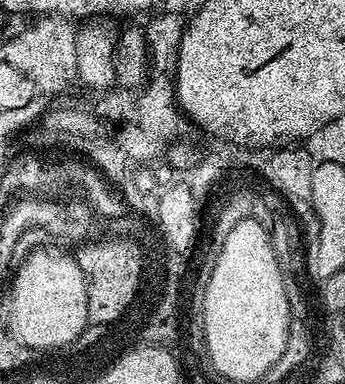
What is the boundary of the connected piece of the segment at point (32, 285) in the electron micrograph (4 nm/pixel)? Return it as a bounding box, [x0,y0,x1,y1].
[16,249,88,351]

